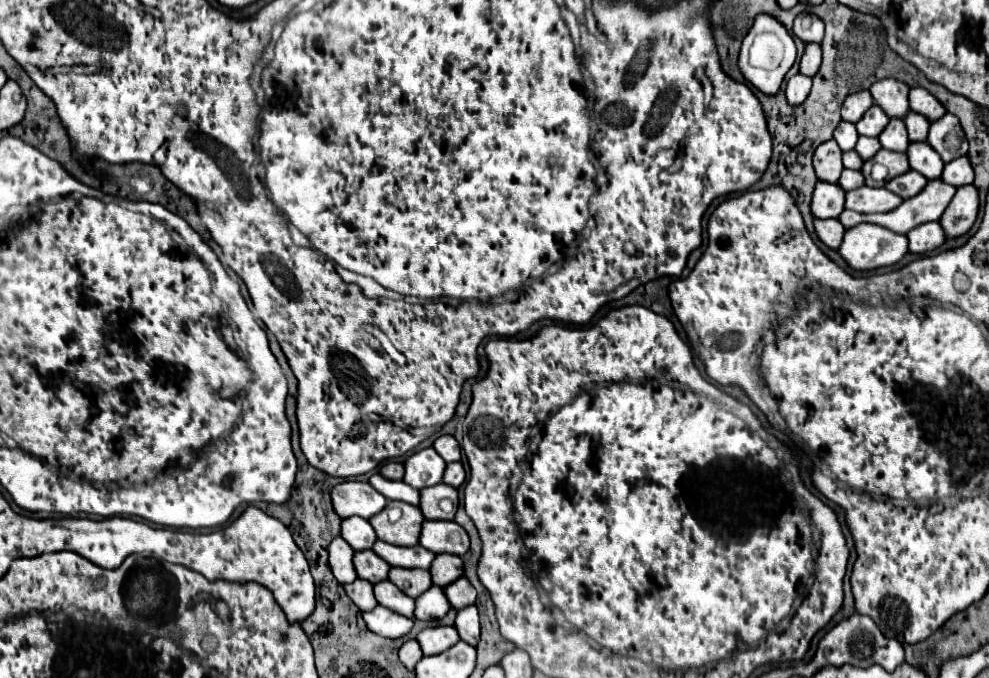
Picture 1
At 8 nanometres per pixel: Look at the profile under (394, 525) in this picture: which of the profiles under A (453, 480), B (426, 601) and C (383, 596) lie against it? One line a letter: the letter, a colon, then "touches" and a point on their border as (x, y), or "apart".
A: apart
B: apart
C: apart

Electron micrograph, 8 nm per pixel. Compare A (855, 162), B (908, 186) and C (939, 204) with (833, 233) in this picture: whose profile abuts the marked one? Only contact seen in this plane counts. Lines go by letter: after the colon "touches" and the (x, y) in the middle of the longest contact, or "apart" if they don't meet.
A: apart
B: apart
C: touches (841, 223)

